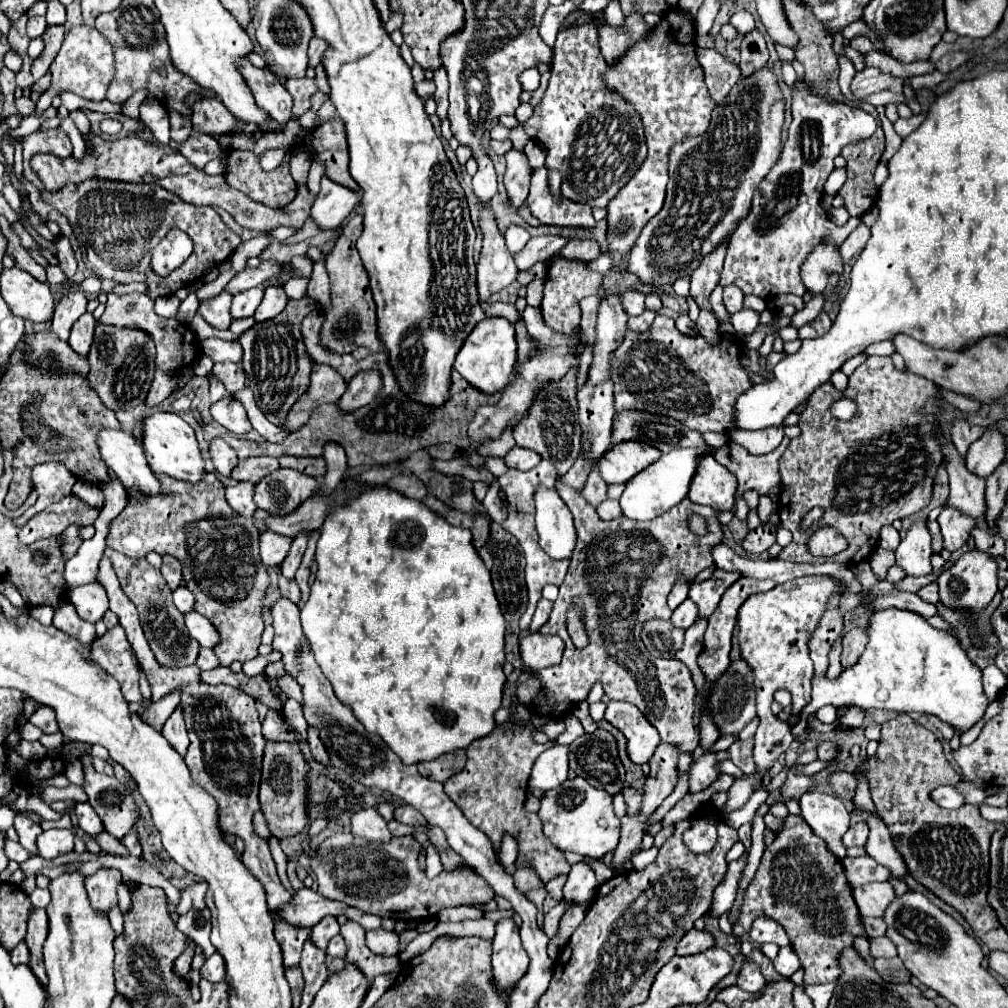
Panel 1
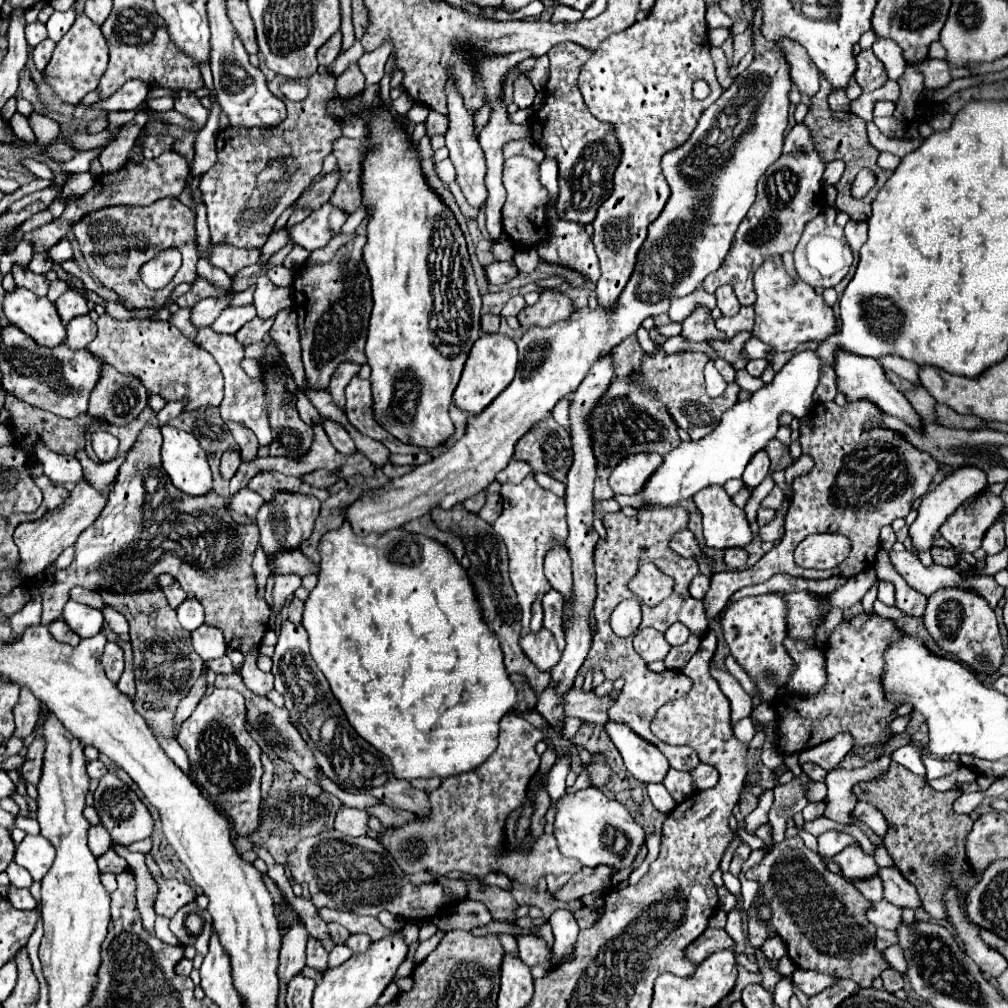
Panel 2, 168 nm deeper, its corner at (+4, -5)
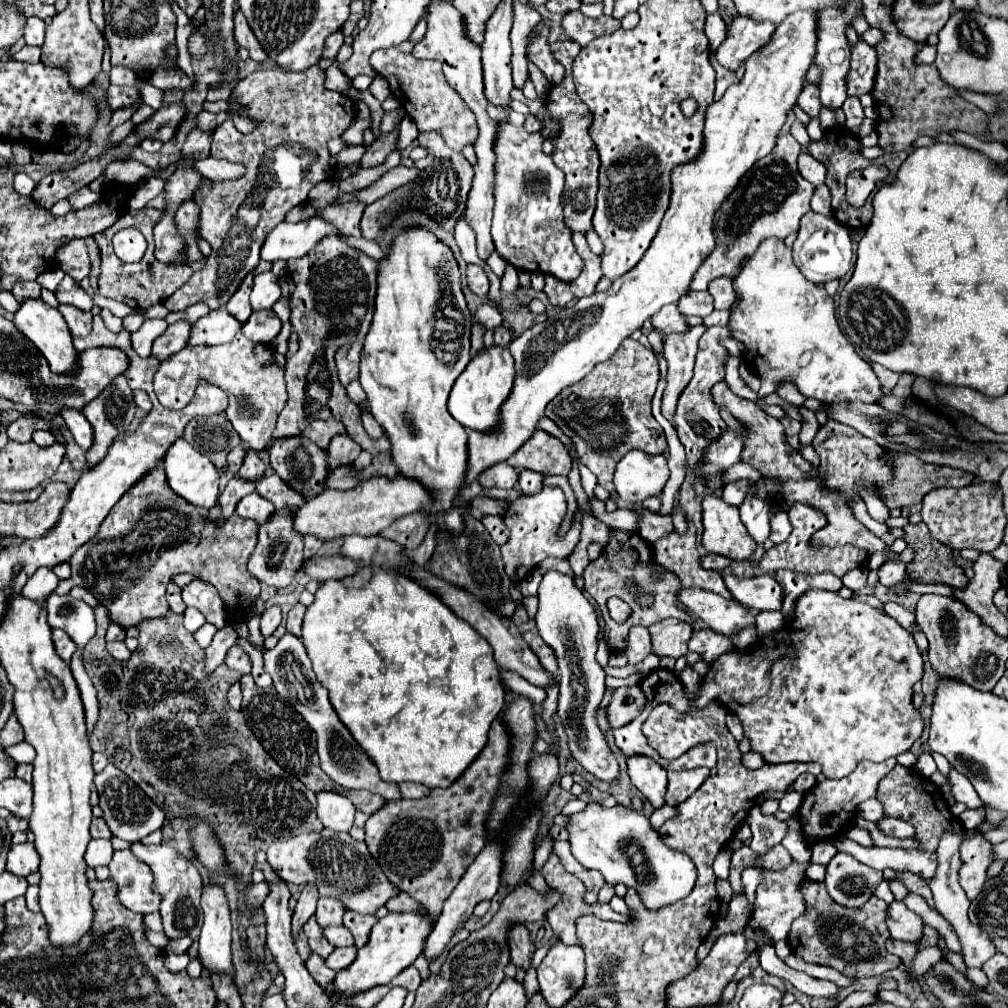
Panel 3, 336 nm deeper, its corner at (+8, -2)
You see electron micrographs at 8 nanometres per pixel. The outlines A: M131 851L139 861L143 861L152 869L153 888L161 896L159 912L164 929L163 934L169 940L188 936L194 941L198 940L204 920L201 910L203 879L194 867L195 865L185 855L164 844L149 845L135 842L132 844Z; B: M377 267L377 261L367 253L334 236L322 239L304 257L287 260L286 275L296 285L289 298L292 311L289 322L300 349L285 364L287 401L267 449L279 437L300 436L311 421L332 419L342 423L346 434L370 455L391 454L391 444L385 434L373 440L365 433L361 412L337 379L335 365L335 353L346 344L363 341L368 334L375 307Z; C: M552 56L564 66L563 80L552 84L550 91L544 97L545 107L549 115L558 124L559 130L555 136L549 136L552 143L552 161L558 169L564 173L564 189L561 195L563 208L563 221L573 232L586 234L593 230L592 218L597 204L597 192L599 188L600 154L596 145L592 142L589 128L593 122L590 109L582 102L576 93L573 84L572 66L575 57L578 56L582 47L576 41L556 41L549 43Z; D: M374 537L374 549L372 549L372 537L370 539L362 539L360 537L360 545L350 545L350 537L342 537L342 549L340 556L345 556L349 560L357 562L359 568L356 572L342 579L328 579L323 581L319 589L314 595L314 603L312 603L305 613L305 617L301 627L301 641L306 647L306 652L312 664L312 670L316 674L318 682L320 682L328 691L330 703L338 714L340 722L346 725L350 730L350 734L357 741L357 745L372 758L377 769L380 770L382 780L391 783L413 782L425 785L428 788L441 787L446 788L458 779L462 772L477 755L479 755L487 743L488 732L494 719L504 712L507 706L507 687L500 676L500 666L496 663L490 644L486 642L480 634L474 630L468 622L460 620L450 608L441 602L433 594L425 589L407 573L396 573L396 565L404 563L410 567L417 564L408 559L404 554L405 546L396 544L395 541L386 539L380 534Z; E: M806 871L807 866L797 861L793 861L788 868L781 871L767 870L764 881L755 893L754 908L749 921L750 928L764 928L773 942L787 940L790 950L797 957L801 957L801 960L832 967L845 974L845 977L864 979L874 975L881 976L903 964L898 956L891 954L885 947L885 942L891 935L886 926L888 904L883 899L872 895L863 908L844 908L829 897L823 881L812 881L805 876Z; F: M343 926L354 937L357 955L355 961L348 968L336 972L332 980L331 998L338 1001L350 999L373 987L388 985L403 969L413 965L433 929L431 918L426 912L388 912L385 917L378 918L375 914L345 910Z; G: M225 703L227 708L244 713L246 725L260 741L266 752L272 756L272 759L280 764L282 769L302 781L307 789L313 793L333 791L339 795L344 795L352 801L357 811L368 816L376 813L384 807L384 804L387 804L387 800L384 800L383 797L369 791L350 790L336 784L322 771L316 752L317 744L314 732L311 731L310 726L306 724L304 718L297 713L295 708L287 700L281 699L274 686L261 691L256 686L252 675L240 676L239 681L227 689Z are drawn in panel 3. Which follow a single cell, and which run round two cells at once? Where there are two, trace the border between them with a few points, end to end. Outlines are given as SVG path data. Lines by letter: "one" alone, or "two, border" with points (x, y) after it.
A: one
B: one
C: one
D: one
E: two, border (804, 875), (798, 886), (804, 910), (791, 923), (787, 939)
F: two, border (379, 918), (371, 927), (365, 943), (357, 948)
G: two, border (237, 681), (241, 693), (240, 710)

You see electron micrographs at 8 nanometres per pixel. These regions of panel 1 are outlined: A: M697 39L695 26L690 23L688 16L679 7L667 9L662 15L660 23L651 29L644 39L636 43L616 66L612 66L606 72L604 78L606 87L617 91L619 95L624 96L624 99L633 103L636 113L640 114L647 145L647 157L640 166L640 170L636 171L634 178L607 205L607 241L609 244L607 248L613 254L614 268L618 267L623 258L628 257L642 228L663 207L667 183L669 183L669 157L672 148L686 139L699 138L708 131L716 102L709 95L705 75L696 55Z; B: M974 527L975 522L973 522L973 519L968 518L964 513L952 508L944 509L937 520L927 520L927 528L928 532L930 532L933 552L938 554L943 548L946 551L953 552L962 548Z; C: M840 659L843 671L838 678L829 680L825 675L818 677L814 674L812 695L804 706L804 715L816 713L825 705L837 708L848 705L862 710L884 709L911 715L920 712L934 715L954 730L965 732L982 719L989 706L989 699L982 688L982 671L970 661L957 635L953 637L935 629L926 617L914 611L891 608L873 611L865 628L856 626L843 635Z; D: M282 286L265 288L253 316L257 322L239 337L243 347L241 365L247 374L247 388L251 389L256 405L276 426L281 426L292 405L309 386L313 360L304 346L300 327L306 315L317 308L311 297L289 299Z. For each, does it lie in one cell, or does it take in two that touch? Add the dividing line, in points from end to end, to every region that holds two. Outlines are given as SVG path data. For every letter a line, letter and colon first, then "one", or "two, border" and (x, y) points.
A: one
B: two, border (937, 520), (941, 534), (943, 547)
C: two, border (865, 628), (863, 650), (855, 663), (843, 669)
D: two, border (289, 299), (283, 309), (272, 318), (257, 322)

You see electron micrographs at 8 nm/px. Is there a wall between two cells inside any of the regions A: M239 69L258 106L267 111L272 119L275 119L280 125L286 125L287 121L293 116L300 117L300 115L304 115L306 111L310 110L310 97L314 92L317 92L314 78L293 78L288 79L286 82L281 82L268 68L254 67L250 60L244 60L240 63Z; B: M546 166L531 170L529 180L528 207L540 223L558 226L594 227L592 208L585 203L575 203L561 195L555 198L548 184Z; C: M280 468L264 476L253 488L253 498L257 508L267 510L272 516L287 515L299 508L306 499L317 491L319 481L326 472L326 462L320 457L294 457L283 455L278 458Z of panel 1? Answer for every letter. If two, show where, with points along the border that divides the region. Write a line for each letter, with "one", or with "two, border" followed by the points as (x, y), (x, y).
A: two, border (283, 82), (283, 86), (292, 98), (291, 112), (293, 115)
B: one
C: two, border (280, 468), (289, 467), (316, 478)

